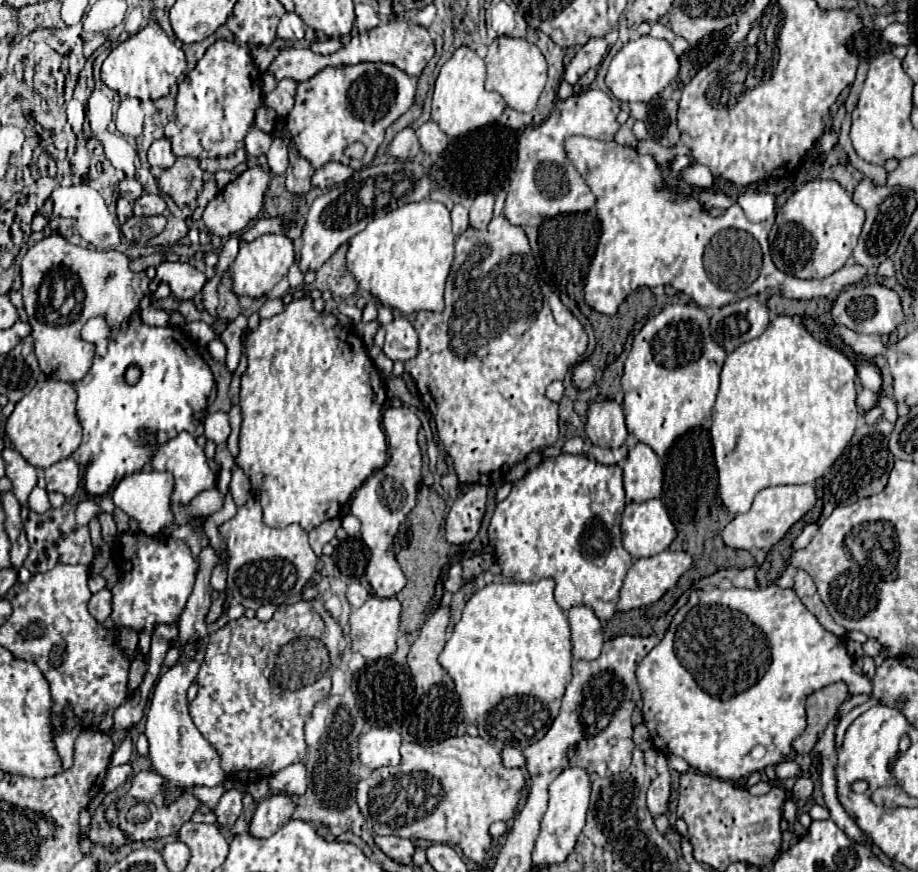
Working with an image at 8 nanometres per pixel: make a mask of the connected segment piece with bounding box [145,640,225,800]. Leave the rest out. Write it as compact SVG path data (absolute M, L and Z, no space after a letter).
M187 642L175 666L171 666L159 680L153 690L151 708L147 714L145 734L149 738L149 758L155 770L167 778L167 800L175 800L181 790L191 790L195 784L219 786L225 780L225 772L219 766L217 750L201 736L195 728L189 710L187 710L187 688L193 684L199 666L205 656L205 642Z

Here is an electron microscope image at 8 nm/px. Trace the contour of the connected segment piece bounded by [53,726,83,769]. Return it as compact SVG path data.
M75 726L72 730L66 731L66 734L55 734L54 742L59 754L61 754L61 761L64 769L69 769L73 765L73 746L74 741L81 733L81 726Z

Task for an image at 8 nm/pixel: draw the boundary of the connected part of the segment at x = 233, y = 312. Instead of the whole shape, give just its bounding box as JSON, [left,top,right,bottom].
[217,272,241,322]

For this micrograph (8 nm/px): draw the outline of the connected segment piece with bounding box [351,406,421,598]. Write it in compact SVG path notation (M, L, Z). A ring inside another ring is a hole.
M407 406L389 408L383 414L383 428L389 444L389 460L355 492L351 500L351 514L361 520L363 542L369 548L369 564L365 576L377 596L391 598L405 586L405 576L393 554L393 538L405 516L413 510L415 494L421 484L421 450L417 444L417 430L421 428L421 420Z

